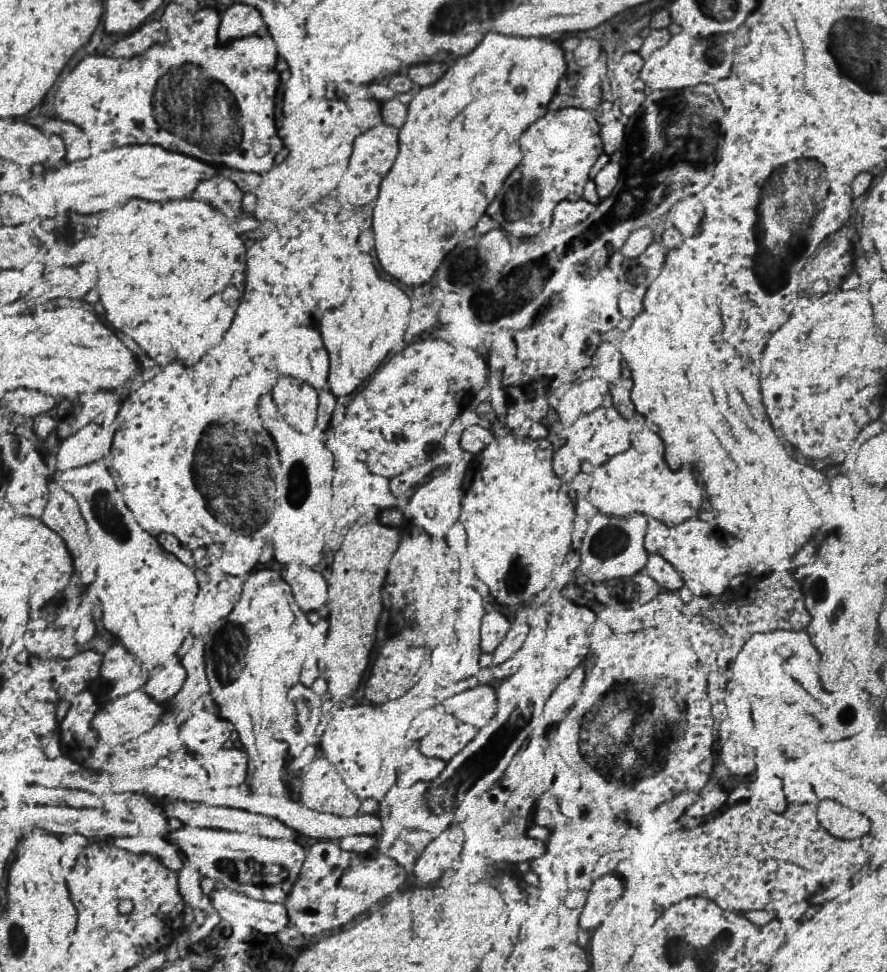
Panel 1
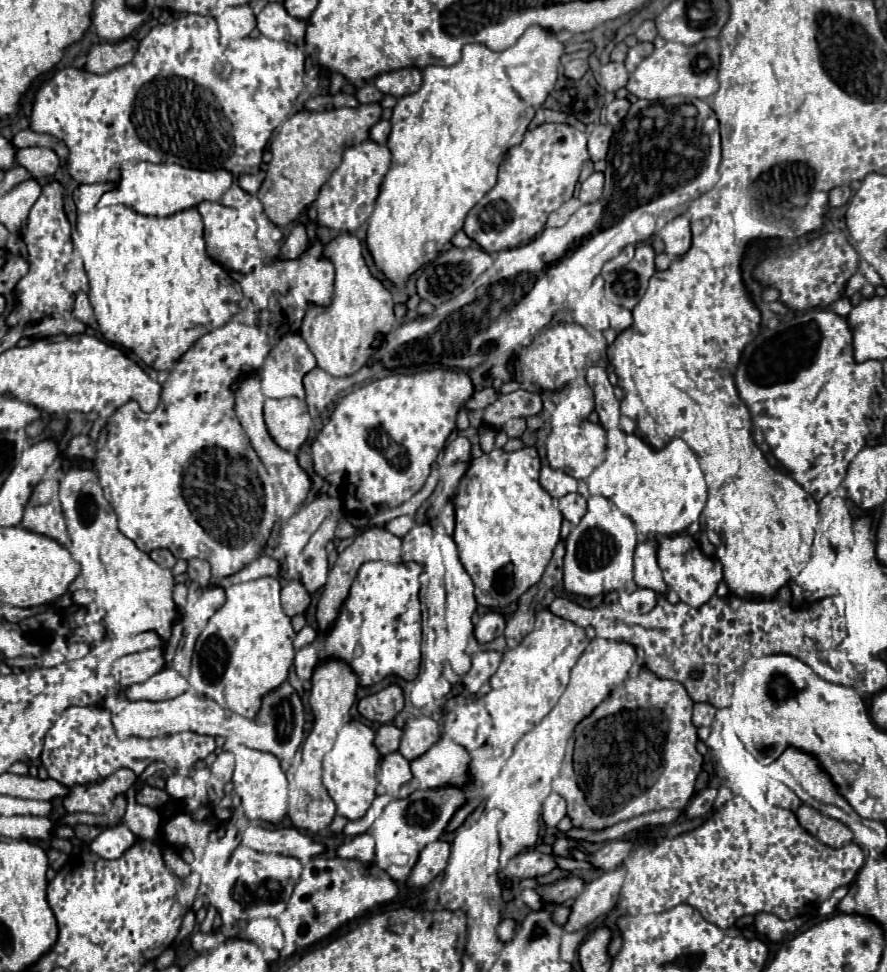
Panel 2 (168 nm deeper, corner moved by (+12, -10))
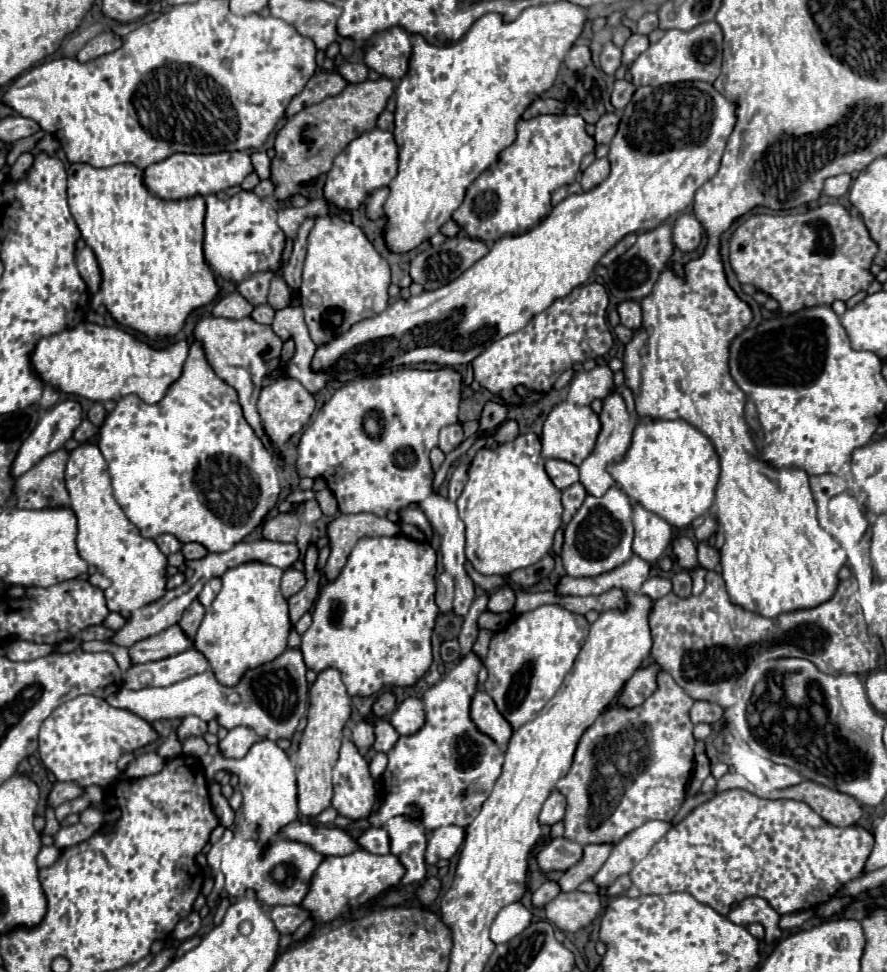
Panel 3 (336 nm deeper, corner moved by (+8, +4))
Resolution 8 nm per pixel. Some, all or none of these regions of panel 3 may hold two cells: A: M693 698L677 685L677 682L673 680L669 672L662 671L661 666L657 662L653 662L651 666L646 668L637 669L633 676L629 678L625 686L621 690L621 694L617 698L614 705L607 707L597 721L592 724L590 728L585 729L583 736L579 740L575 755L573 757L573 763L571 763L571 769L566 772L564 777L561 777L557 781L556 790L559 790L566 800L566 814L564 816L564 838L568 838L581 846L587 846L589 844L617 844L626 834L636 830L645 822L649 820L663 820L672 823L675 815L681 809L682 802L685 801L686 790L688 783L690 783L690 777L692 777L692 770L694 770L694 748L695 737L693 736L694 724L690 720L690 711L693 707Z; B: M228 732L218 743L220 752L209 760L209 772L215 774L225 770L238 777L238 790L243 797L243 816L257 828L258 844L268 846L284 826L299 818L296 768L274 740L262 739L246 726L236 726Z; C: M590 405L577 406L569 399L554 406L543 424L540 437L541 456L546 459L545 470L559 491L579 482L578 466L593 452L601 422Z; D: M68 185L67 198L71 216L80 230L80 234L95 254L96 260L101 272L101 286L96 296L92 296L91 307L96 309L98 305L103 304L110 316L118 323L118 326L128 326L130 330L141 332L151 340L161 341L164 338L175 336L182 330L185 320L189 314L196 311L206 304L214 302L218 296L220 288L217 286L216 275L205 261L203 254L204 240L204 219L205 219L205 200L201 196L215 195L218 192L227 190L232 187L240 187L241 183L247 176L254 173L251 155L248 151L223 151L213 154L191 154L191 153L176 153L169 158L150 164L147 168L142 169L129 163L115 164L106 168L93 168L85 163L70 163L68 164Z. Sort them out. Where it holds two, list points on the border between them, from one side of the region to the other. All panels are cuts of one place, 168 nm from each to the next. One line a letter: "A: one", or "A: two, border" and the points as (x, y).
A: two, border (662, 671), (656, 678), (657, 685), (653, 693), (642, 703), (629, 708), (615, 703)
B: two, border (262, 739), (258, 740), (239, 758), (225, 757), (219, 753)
C: two, border (546, 459), (564, 459), (577, 466)
D: two, border (144, 169), (144, 184), (159, 197), (164, 199), (181, 199), (193, 195), (200, 196)

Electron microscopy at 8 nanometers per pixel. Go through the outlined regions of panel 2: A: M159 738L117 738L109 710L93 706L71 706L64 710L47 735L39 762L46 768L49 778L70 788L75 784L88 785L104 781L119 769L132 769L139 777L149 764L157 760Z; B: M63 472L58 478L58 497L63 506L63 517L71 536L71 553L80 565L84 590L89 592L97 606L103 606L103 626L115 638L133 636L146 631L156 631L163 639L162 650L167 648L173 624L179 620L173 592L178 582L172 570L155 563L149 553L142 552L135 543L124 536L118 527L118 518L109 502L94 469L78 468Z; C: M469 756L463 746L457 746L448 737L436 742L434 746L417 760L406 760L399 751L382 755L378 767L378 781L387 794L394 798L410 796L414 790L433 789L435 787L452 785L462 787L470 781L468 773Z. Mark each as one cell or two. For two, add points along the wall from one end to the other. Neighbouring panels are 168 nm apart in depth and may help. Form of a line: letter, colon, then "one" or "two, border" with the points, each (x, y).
A: one
B: one
C: two, border (410, 761), (409, 768), (412, 777), (394, 796)

